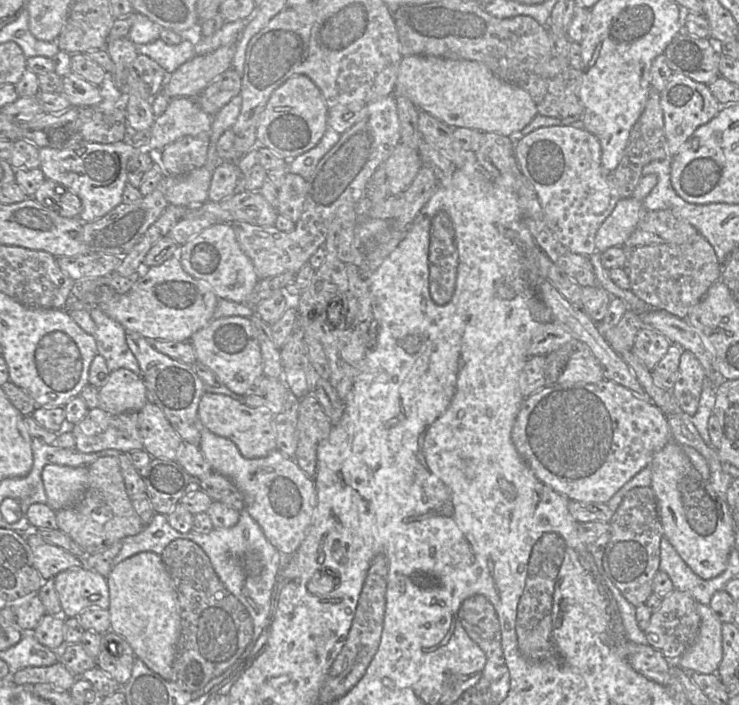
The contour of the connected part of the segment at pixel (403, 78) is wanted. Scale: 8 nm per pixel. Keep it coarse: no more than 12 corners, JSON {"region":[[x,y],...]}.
{"region":[[404,56],[396,91],[457,127],[518,137],[530,94],[484,63]]}

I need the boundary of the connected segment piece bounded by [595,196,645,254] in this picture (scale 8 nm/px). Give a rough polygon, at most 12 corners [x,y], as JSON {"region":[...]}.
{"region":[[619,199],[595,236],[600,254],[624,246],[645,212]]}

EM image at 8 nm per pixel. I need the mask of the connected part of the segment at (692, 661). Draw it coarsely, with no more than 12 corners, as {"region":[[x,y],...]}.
{"region":[[696,602],[700,627],[675,660],[687,672],[716,673],[722,622]]}

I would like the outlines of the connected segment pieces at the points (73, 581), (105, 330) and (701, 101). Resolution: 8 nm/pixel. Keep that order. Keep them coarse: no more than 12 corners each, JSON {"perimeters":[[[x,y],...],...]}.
{"perimeters":[[[87,566],[53,577],[62,617],[109,607],[107,578]],[[98,306],[88,312],[96,325],[98,354],[111,372],[140,374],[126,342],[126,329]],[[678,72],[660,91],[669,156],[723,107]]]}

